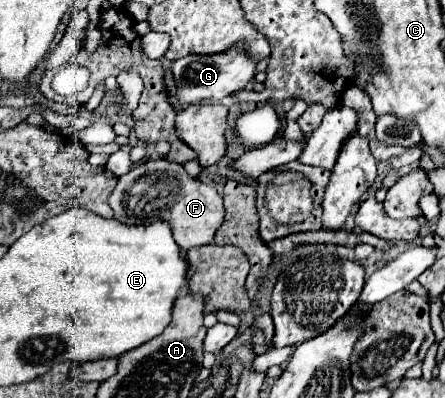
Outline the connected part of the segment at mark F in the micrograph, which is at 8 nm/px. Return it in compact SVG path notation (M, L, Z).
M153 158L147 164L137 166L129 174L121 176L107 204L113 208L113 218L127 226L165 220L171 226L173 238L181 246L181 252L187 252L193 246L211 244L225 216L223 198L215 186L187 176L181 164L169 162L165 158Z

